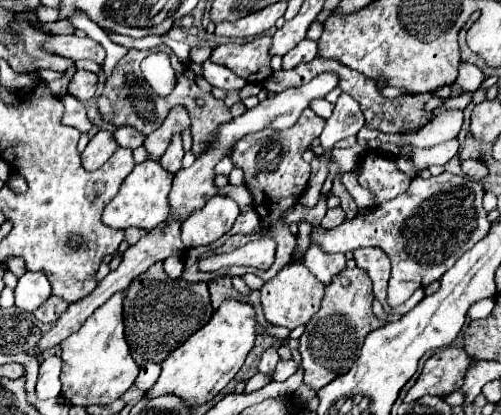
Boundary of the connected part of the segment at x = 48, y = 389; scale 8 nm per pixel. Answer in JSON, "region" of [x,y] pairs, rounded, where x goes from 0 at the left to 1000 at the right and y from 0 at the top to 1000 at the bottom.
{"region":[[[98,855],[82,884],[78,884],[78,913],[74,913],[74,961],[106,961],[122,952],[122,918],[118,918],[118,899],[122,899],[126,870],[118,855]]]}

